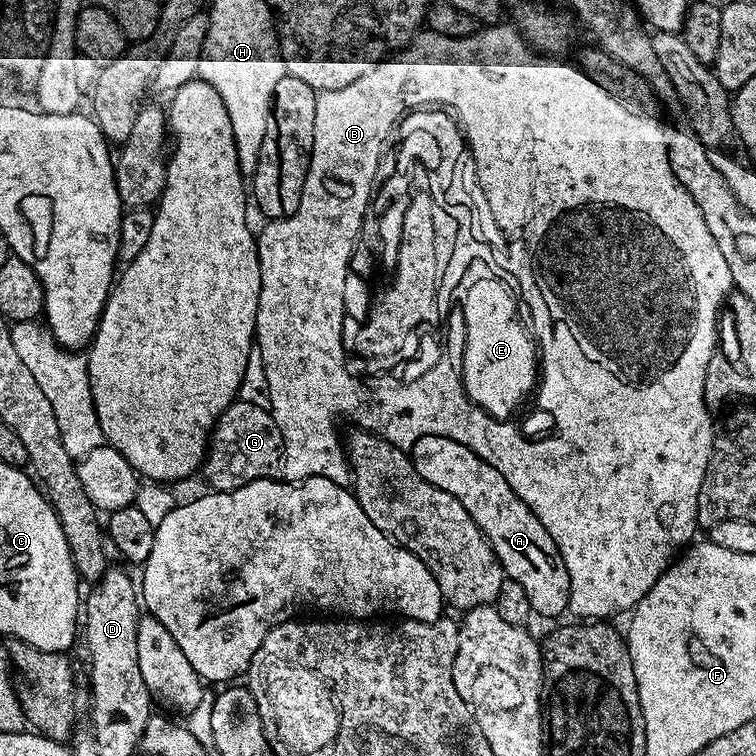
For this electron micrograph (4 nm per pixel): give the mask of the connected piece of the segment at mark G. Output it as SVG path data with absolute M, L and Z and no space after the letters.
M237 398L216 419L203 455L202 473L208 479L207 487L212 490L221 486L231 490L248 484L251 480L279 477L284 466L284 443L278 430L278 422L274 422L268 408L253 406L252 403Z

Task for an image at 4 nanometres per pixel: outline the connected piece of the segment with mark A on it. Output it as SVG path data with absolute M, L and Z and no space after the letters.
M441 436L418 438L412 443L410 455L414 470L418 470L418 474L422 474L426 482L438 486L438 490L446 490L446 494L458 498L458 502L466 506L466 514L474 518L474 522L480 528L480 533L488 539L488 545L492 547L498 562L504 568L505 577L518 582L518 586L526 590L526 598L530 598L533 613L537 617L565 615L568 612L570 598L570 578L566 570L566 562L562 562L562 554L554 538L550 538L546 526L542 526L542 522L538 522L538 518L528 508L528 504L522 502L522 498L518 498L510 482L506 482L506 478L502 478L502 474L498 474L498 470L494 470L490 462L478 458L478 454L474 454L469 445L459 444L450 438Z

